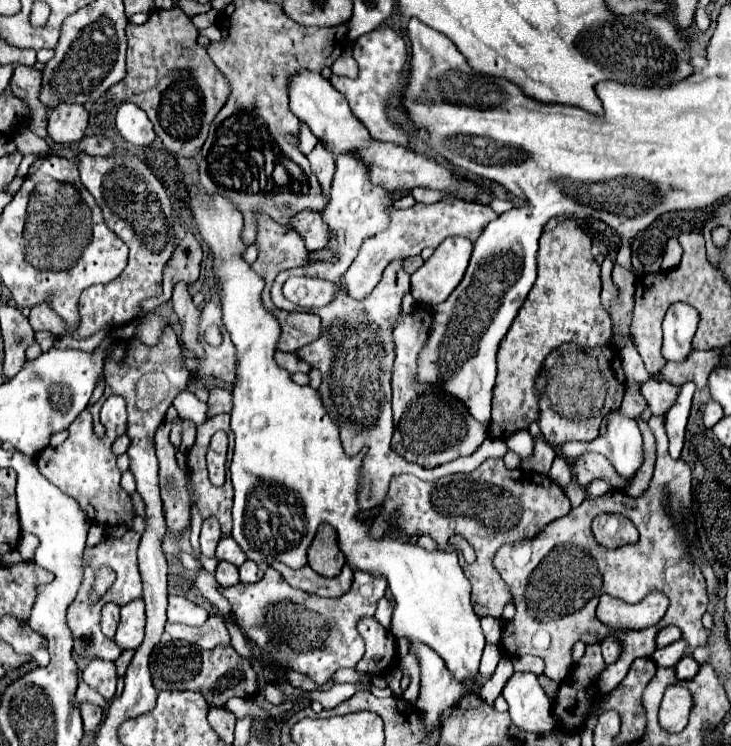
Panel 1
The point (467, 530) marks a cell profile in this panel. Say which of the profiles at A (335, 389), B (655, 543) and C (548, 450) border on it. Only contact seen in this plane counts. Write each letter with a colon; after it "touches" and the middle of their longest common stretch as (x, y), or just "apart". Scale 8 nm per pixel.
A: touches (439, 478)
B: touches (515, 542)
C: touches (535, 471)

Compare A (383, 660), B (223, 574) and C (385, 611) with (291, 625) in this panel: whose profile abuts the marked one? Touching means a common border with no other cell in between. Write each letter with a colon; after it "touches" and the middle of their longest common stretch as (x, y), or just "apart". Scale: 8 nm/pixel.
A: touches (361, 638)
B: touches (230, 586)
C: touches (377, 603)

